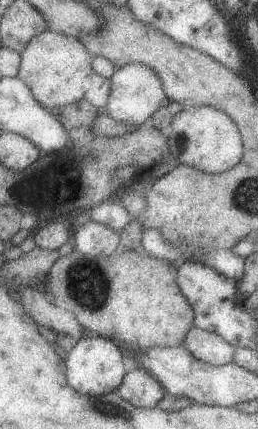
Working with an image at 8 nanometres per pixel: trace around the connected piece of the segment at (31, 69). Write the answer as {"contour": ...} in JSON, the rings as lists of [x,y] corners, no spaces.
{"contour":[[[46,30],[34,36],[20,52],[18,76],[42,106],[48,110],[59,108],[83,100],[86,80],[92,73],[91,60],[91,53],[78,38]]]}

